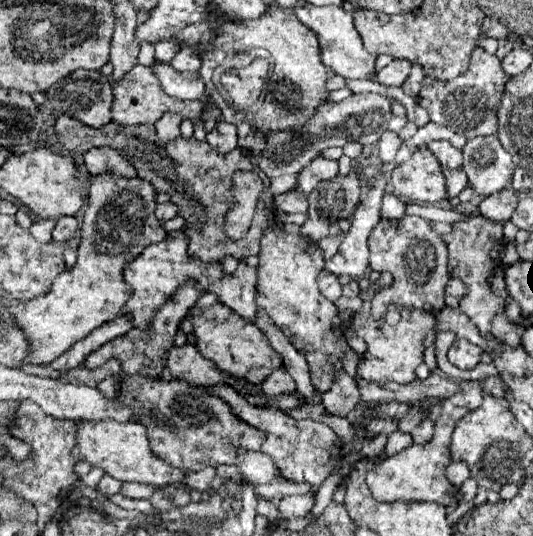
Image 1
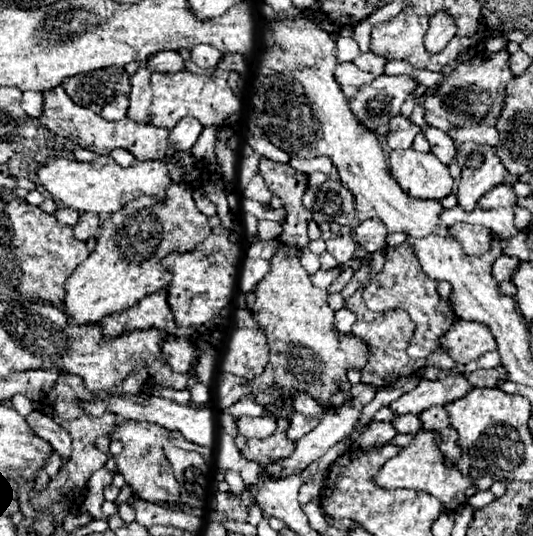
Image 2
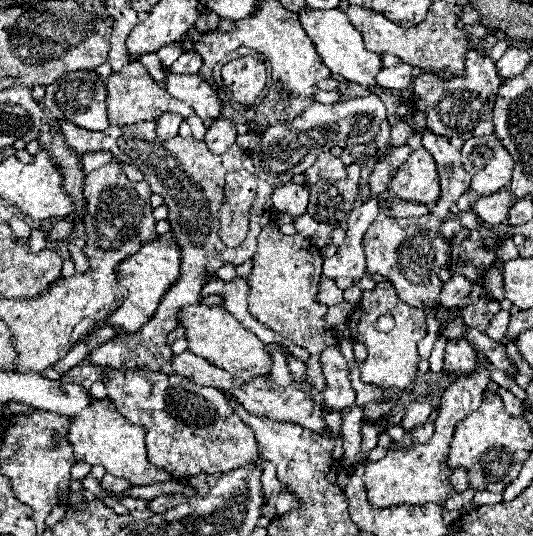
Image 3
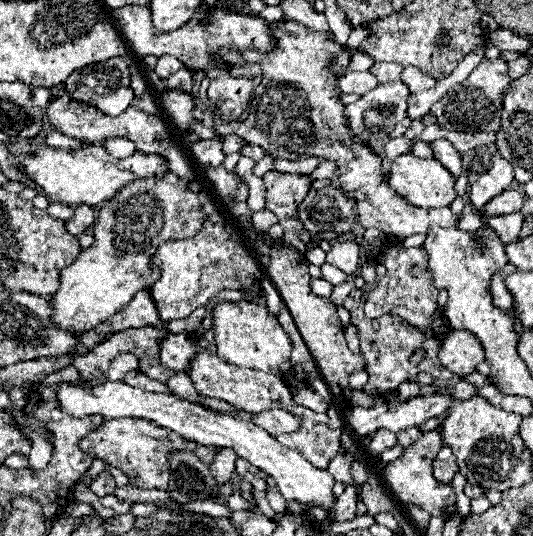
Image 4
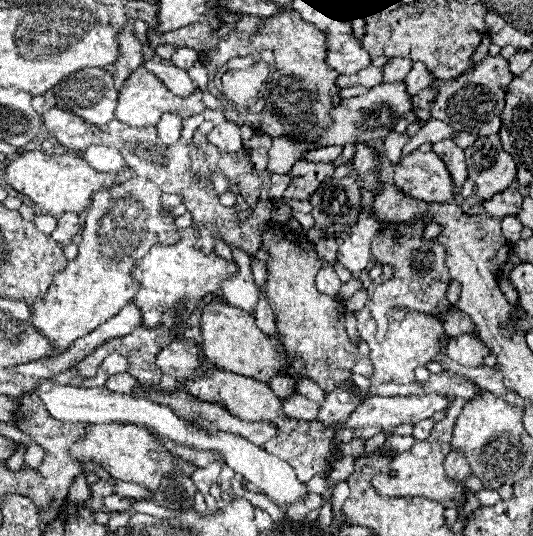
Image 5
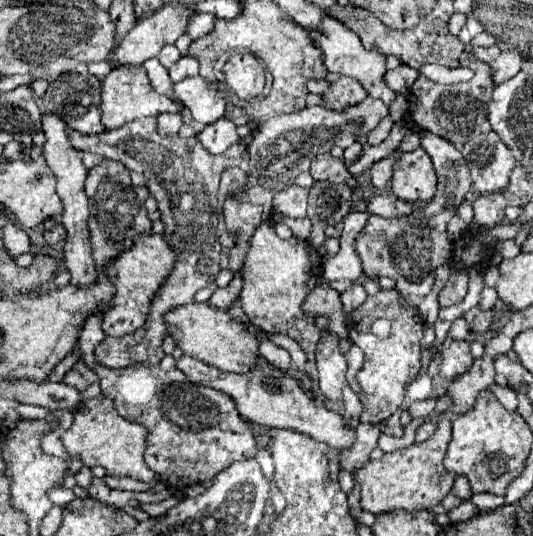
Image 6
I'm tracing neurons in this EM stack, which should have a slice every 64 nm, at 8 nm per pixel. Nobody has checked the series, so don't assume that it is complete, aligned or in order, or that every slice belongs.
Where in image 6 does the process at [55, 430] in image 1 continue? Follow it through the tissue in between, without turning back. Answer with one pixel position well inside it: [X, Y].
[32, 474]

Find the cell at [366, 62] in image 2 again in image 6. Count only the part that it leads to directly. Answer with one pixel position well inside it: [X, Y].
[401, 80]

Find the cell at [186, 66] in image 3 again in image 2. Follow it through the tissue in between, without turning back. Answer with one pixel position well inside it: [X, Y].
[205, 56]

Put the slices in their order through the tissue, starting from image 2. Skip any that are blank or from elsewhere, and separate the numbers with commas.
2, 4, 5, 1, 3, 6

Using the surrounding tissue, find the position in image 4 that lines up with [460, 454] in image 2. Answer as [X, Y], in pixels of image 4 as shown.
[456, 462]

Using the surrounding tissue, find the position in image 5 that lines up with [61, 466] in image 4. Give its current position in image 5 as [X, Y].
[56, 469]

